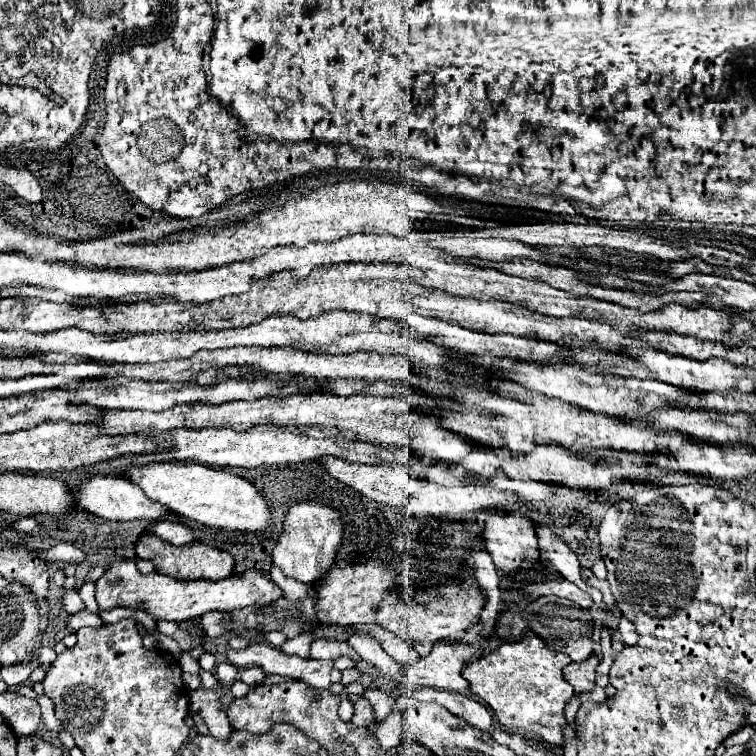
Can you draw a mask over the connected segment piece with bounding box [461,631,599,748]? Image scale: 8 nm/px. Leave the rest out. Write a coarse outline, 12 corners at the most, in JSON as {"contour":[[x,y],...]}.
{"contour":[[526,631],[461,676],[501,726],[561,748],[563,708],[595,686]]}

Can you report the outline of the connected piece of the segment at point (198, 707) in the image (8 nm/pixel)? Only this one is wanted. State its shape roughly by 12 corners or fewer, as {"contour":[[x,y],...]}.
{"contour":[[217,690],[189,692],[189,710],[225,740],[233,728]]}

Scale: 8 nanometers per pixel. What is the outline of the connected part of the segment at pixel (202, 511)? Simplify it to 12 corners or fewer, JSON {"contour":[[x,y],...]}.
{"contour":[[199,462],[127,466],[153,502],[255,532],[271,512],[245,478]]}

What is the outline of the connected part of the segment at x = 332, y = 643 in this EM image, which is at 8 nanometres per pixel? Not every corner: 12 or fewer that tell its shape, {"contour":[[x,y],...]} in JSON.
{"contour":[[319,638],[311,644],[311,658],[361,660],[347,640]]}

